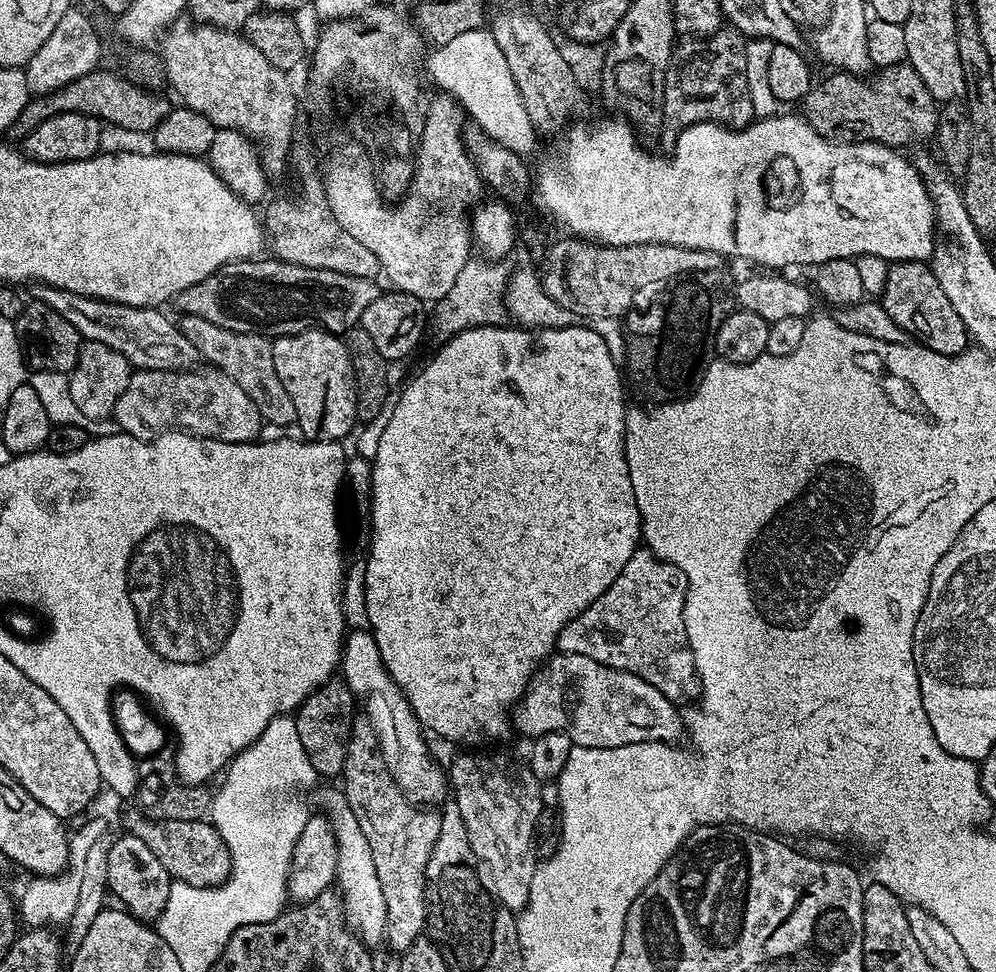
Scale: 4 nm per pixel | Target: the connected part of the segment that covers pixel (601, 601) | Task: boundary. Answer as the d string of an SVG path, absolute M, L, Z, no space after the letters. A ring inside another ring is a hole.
M638 550L630 558L630 562L626 562L622 574L614 578L614 582L605 592L560 631L556 648L560 652L582 654L586 658L594 658L594 662L602 662L602 666L634 674L650 682L650 686L662 690L662 694L666 694L670 701L695 701L700 694L700 680L696 677L694 654L686 638L685 585L686 578L676 576L676 572L672 572L672 568L666 568L664 561L658 559L653 552Z

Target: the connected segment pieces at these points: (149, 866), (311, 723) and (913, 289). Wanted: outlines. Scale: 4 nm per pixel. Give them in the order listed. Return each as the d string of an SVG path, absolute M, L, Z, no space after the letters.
M125 834L118 835L112 840L110 846L110 858L108 859L108 890L113 897L117 896L121 900L119 903L138 920L145 922L159 921L162 910L166 910L166 900L170 898L170 890L173 886L173 879L166 872L162 863L154 856L153 851L141 839L127 836Z
M333 678L315 688L294 713L298 726L298 738L302 738L302 746L310 758L317 777L339 777L344 771L348 735L352 732L354 719L352 702L354 703L354 695L351 689L347 687L343 679Z
M919 260L893 263L888 269L882 303L886 314L890 314L890 318L894 318L909 337L916 336L917 345L947 356L957 356L969 348L966 326L962 318L958 318L954 306L950 306L950 298L946 298L938 278L927 263Z

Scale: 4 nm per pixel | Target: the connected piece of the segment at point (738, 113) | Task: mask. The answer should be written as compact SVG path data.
M721 26L712 36L684 38L673 47L672 62L663 69L664 104L662 116L665 121L681 120L681 125L723 124L733 130L746 128L753 123L750 86L746 86L746 37L731 26Z

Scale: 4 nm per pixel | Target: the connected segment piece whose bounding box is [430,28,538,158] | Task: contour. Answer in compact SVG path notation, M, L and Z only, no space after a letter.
M483 28L458 34L458 38L450 38L450 42L439 45L435 50L437 52L433 56L431 53L430 64L432 60L432 78L441 87L439 89L449 96L455 96L475 127L490 134L490 138L506 146L506 150L514 150L517 157L524 158L524 155L535 146L538 134L526 114L526 108L522 106L522 94L518 94L518 86L514 86L513 74L506 66L506 58L494 42L491 31Z

